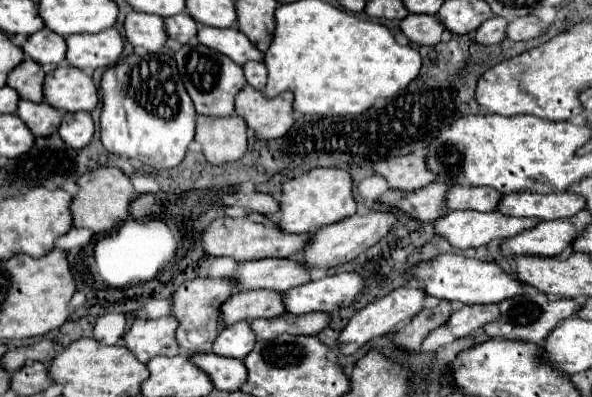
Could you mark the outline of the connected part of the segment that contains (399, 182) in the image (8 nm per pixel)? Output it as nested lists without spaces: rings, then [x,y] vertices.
[[[392,157],[374,163],[374,173],[382,175],[388,181],[390,189],[400,189],[400,191],[416,191],[422,189],[424,185],[432,183],[436,177],[424,167],[424,157]]]

